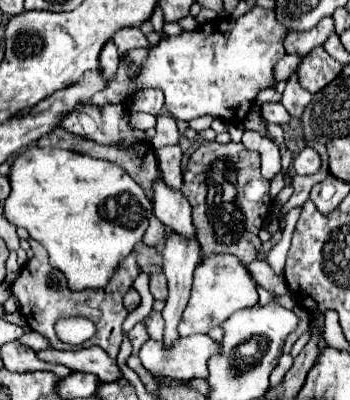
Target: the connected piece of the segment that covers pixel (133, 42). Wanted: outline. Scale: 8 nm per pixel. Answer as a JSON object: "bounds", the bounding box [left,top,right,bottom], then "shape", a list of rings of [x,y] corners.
{"bounds":[113,28,151,54],"shape":[[[121,28],[121,32],[117,32],[113,36],[113,42],[117,44],[119,54],[125,54],[127,50],[133,50],[133,48],[149,48],[151,46],[139,28]]]}

